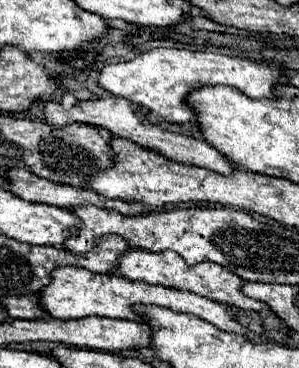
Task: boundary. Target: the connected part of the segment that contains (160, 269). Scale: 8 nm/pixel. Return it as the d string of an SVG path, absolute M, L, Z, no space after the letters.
M132 248L128 254L122 256L120 260L122 264L118 266L118 274L130 278L130 280L142 280L148 284L162 284L166 288L178 288L178 290L192 290L204 298L210 298L214 302L222 302L222 304L232 304L236 308L242 310L254 310L254 312L268 312L270 308L264 302L252 300L242 292L242 286L246 284L244 280L240 280L240 276L236 276L234 272L226 270L224 266L216 264L216 262L200 262L196 266L188 266L176 252L168 250L168 252L148 252L142 248Z

